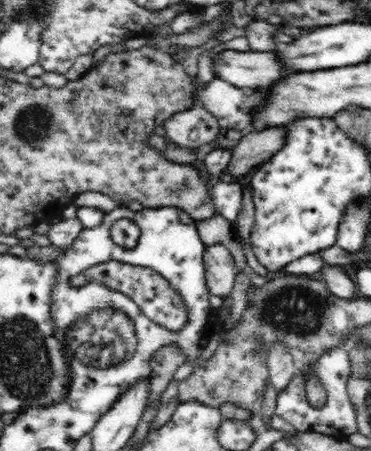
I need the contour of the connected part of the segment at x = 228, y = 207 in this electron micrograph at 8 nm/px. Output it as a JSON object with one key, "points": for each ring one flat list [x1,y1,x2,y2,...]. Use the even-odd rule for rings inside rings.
{"points":[[229,179,213,182,210,194,217,215,222,214,231,223,238,219,243,208,243,188,240,182,232,183]]}

